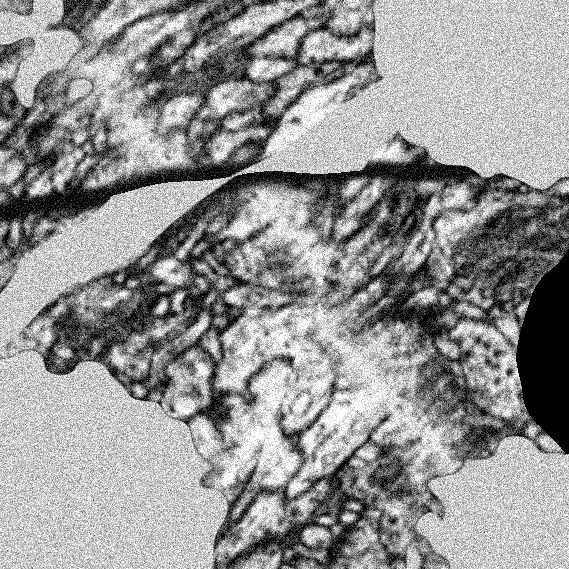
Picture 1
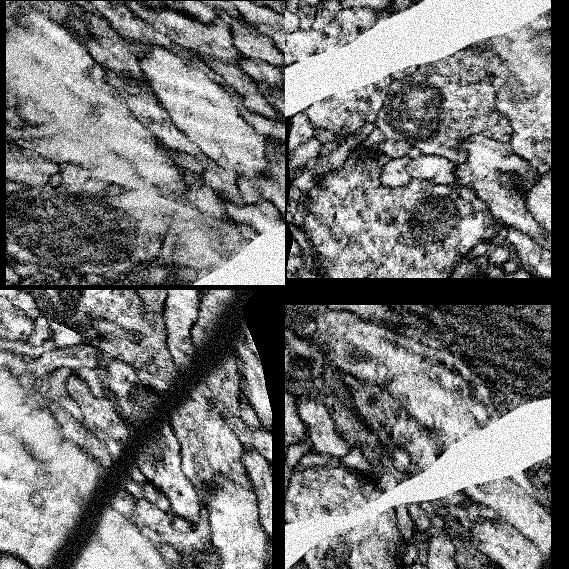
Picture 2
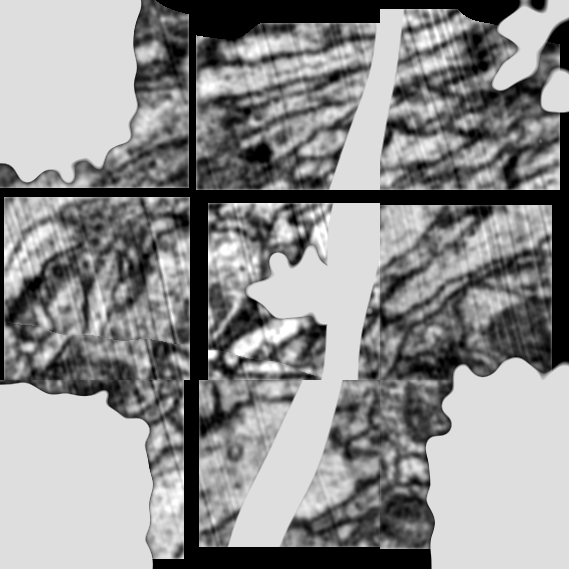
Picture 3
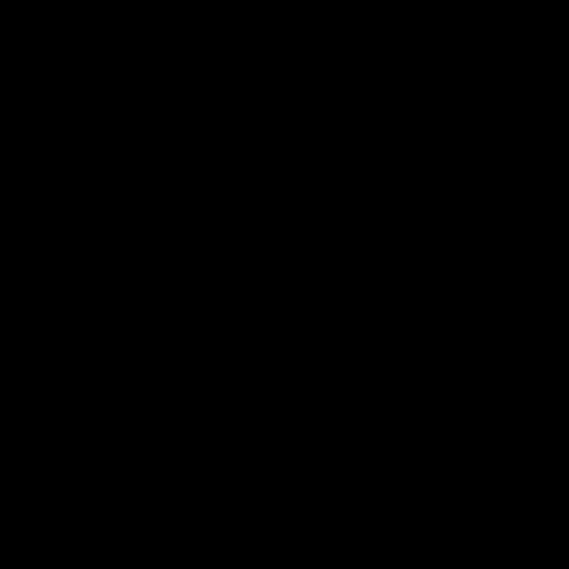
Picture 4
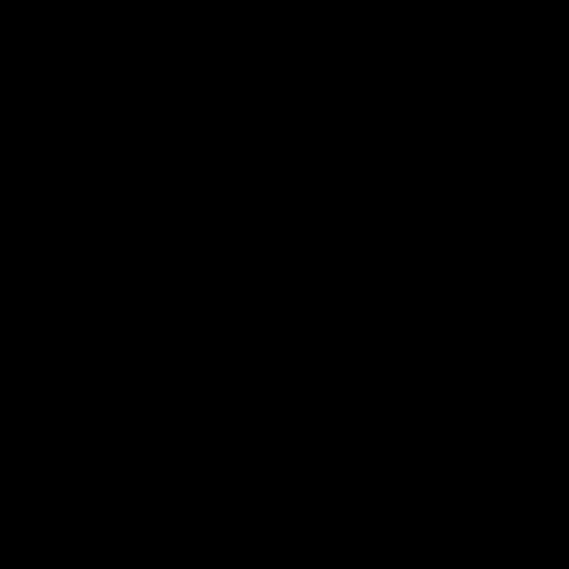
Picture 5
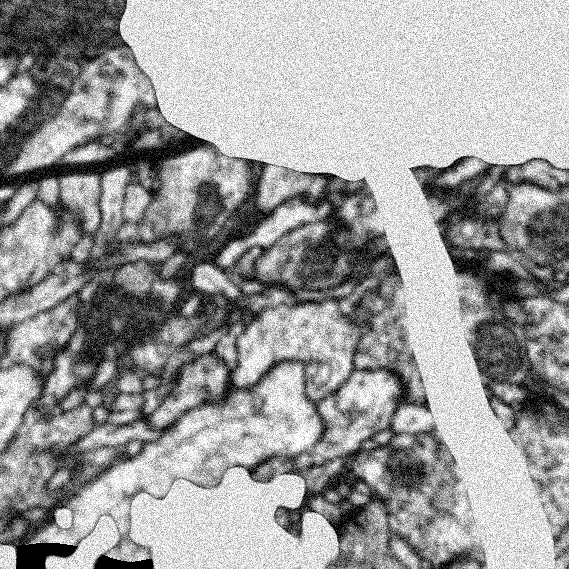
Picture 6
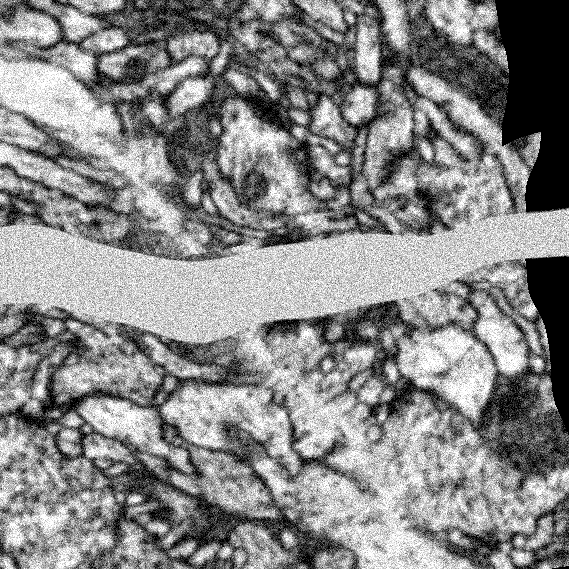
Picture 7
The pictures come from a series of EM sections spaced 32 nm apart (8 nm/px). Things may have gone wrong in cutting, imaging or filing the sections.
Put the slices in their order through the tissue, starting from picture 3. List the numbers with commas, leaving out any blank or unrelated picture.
3, 2, 6, 1, 7

